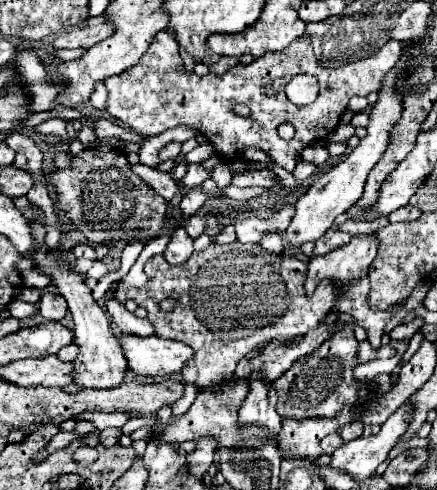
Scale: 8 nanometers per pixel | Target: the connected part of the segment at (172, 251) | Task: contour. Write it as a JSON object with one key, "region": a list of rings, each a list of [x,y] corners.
{"region":[[[176,228],[172,238],[170,238],[170,244],[164,252],[164,258],[170,262],[170,264],[184,264],[190,254],[194,252],[192,248],[192,238],[186,234],[184,228]]]}

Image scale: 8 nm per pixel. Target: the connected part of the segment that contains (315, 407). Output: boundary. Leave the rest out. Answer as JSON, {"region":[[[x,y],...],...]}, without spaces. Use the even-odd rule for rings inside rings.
{"region":[[[344,326],[330,340],[326,340],[316,352],[300,358],[290,368],[290,370],[294,370],[294,374],[290,378],[286,374],[282,374],[274,382],[274,388],[280,396],[278,414],[290,414],[290,412],[282,412],[282,410],[290,410],[288,404],[292,404],[292,418],[334,416],[342,406],[356,406],[358,382],[352,376],[352,370],[358,364],[356,348],[358,348],[358,342],[354,338],[354,328]],[[330,394],[334,394],[334,396],[330,396]]]}

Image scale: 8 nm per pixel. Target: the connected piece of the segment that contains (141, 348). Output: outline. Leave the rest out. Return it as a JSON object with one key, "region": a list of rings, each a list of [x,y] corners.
{"region":[[[122,332],[120,344],[128,360],[128,368],[140,376],[176,374],[192,358],[192,348],[184,342],[164,340],[158,336],[136,336]]]}

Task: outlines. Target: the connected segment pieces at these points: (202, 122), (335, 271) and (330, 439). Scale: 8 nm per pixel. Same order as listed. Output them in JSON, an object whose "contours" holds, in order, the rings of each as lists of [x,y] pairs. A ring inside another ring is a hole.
{"contours":[[[[164,30],[154,36],[148,52],[144,52],[138,64],[104,80],[108,90],[106,110],[112,118],[134,128],[140,136],[156,136],[168,128],[184,124],[202,132],[226,160],[240,156],[248,146],[258,146],[266,150],[276,164],[292,172],[296,166],[296,154],[308,144],[324,140],[338,126],[340,116],[354,94],[368,96],[370,92],[378,92],[380,78],[385,78],[388,68],[396,64],[401,54],[401,43],[389,40],[374,55],[328,70],[318,64],[308,40],[296,38],[288,48],[268,52],[252,64],[230,68],[222,76],[196,76],[184,68],[182,58],[178,56],[178,42]],[[298,74],[316,76],[320,82],[320,94],[312,106],[296,106],[284,94],[284,86]],[[234,104],[248,104],[250,116],[232,116]],[[284,122],[292,124],[296,130],[294,138],[288,142],[278,136],[278,126]]],[[[356,234],[352,236],[350,244],[344,244],[336,250],[332,250],[330,254],[326,256],[318,256],[318,258],[312,258],[308,262],[308,280],[304,284],[306,292],[312,294],[316,290],[316,286],[324,280],[324,278],[332,278],[336,280],[342,288],[344,288],[344,300],[340,300],[340,308],[338,312],[342,314],[350,314],[350,316],[356,316],[356,322],[360,326],[364,326],[366,334],[368,334],[368,342],[372,344],[374,350],[378,350],[382,346],[382,328],[386,326],[386,322],[390,322],[390,318],[396,314],[396,312],[374,312],[368,304],[368,292],[370,292],[370,286],[368,286],[368,276],[366,276],[366,268],[372,264],[372,260],[376,258],[376,252],[378,252],[378,246],[380,246],[380,240],[376,234]]],[[[339,433],[338,440],[336,434],[330,434],[324,437],[320,442],[320,446],[323,450],[323,453],[328,455],[331,455],[334,452],[334,450],[337,448],[337,445],[338,448],[342,445],[341,436]]]]}

